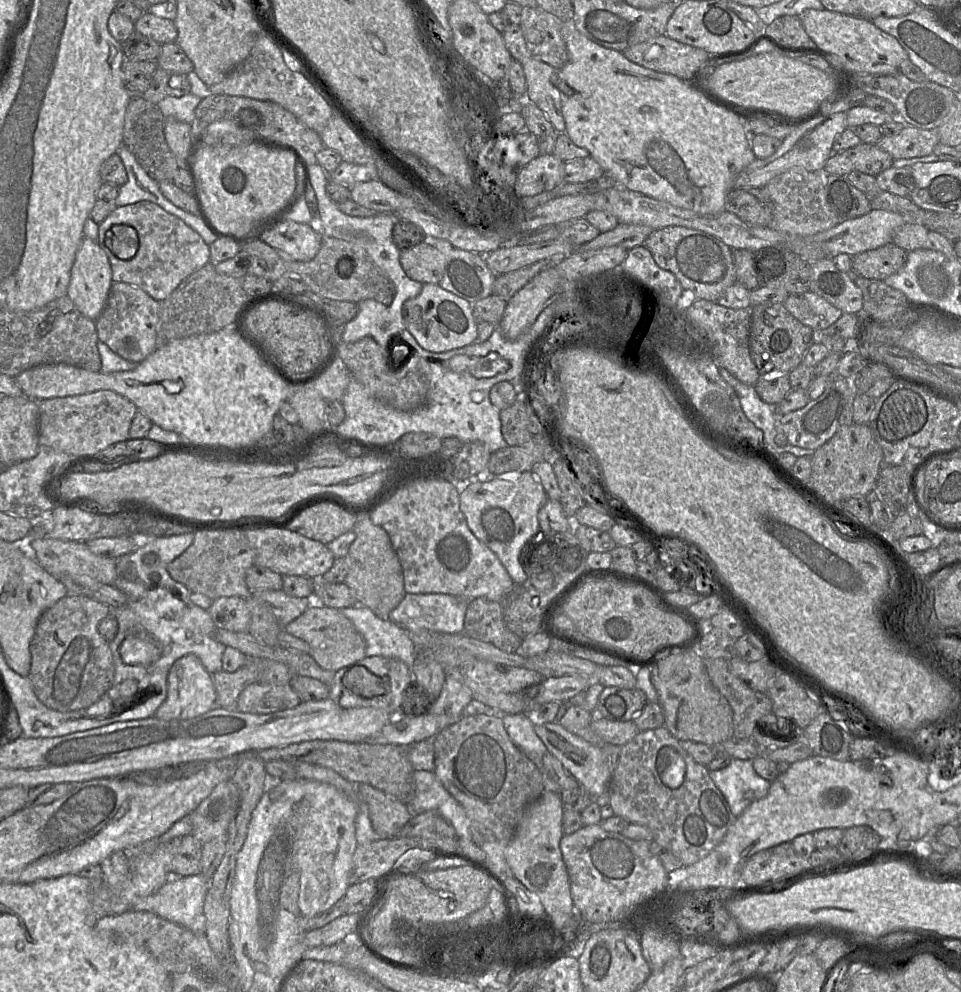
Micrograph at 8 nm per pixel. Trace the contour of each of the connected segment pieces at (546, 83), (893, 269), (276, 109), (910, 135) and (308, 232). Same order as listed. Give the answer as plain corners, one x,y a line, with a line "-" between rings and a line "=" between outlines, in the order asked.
534,56
521,64
527,82
526,99
546,114
558,133
566,133
560,90
551,82
551,76
558,74
558,69
=
891,242
852,256
852,269
849,274
884,281
902,270
906,258
907,251
=
211,94
203,98
195,110
191,123
191,136
194,142
203,142
203,132
218,120
231,121
237,127
252,131
254,136
250,143
262,143
271,148
284,148
295,151
309,167
317,163
316,154
324,148
320,135
301,123
297,117
272,101
257,100
244,96
=
904,125
897,135
883,136
876,145
898,161
927,156
933,153
934,147
939,142
937,128
921,129
=
283,220
261,237
279,253
297,261
310,261
318,253
322,243
322,233
316,233
308,224

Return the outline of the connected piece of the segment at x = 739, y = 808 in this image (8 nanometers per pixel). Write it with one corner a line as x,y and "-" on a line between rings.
732,759
725,768
709,771
709,777
736,817
752,802
765,797
771,784
755,772
752,760

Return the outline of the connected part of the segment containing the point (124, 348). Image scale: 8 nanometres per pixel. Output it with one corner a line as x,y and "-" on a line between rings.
113,282
106,305
95,321
99,340
120,357
140,363
156,349
161,302
129,283

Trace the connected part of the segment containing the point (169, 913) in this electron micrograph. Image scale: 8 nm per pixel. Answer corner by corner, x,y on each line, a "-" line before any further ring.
203,875
173,877
158,891
135,905
133,910
152,912
157,916
203,934
206,918
203,905
210,886

